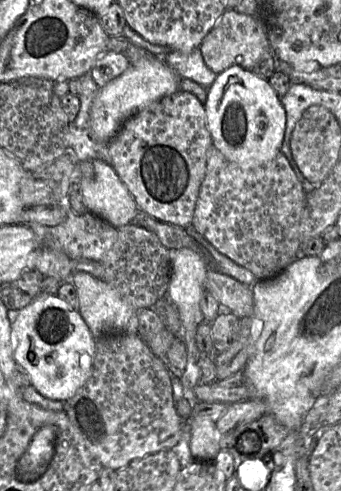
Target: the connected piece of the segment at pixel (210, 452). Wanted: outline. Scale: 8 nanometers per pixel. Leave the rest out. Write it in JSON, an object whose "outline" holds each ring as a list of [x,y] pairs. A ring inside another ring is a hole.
{"outline":[[[186,381],[184,398],[193,405],[193,413],[188,423],[190,452],[194,461],[209,463],[213,462],[221,449],[221,434],[216,427],[216,421],[200,414],[200,411],[196,410],[196,406],[199,402],[196,401],[194,387],[195,386],[187,384]]]}

